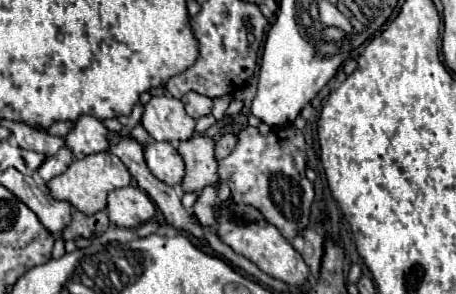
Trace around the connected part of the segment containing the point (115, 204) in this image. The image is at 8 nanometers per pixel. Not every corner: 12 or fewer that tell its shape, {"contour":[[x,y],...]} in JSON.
{"contour":[[139,187],[107,195],[107,215],[117,227],[139,227],[155,203]]}

